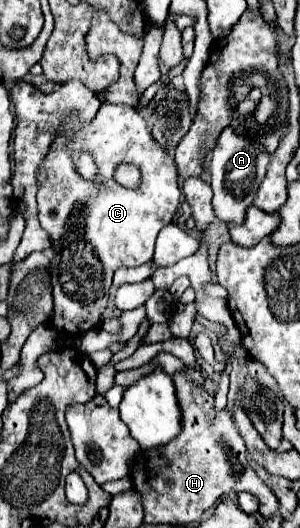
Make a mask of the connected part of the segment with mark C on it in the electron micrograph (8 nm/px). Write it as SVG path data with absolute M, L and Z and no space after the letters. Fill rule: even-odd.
M105 103L89 123L83 123L83 125L81 125L81 129L79 129L77 133L71 135L71 133L67 133L67 131L69 131L69 129L65 129L65 133L59 133L59 135L57 135L57 139L53 141L53 145L51 145L51 149L49 149L49 153L47 153L45 161L43 161L43 165L41 165L37 203L39 203L39 221L41 221L41 227L43 227L43 229L49 229L49 237L51 237L53 241L59 241L59 243L53 243L53 245L55 245L55 247L53 247L55 257L53 257L53 261L51 261L51 287L53 287L53 315L51 315L51 327L57 329L59 333L63 333L65 329L75 329L75 331L87 333L89 329L99 327L99 321L103 321L103 311L105 311L107 301L109 301L109 291L111 291L113 273L115 273L119 267L123 267L123 265L127 265L127 267L131 267L131 265L143 265L143 263L147 263L147 261L153 259L157 233L159 233L165 225L169 225L169 223L173 221L173 217L175 217L175 213L177 213L177 207L179 207L179 203L181 203L181 189L179 189L179 183L177 183L177 167L173 165L173 157L153 139L149 127L147 127L147 123L145 123L145 119L143 119L133 107L127 107L127 105L109 105L109 103ZM71 151L87 151L87 153L91 153L93 159L95 159L95 163L97 163L97 169L99 169L99 177L101 177L101 179L99 179L99 181L85 181L85 179L77 173L77 169L75 169ZM119 163L133 163L133 165L137 165L137 167L141 169L143 181L141 181L141 185L139 185L137 189L123 189L123 187L119 187L119 185L113 181L113 171L115 171L115 167L117 167Z

